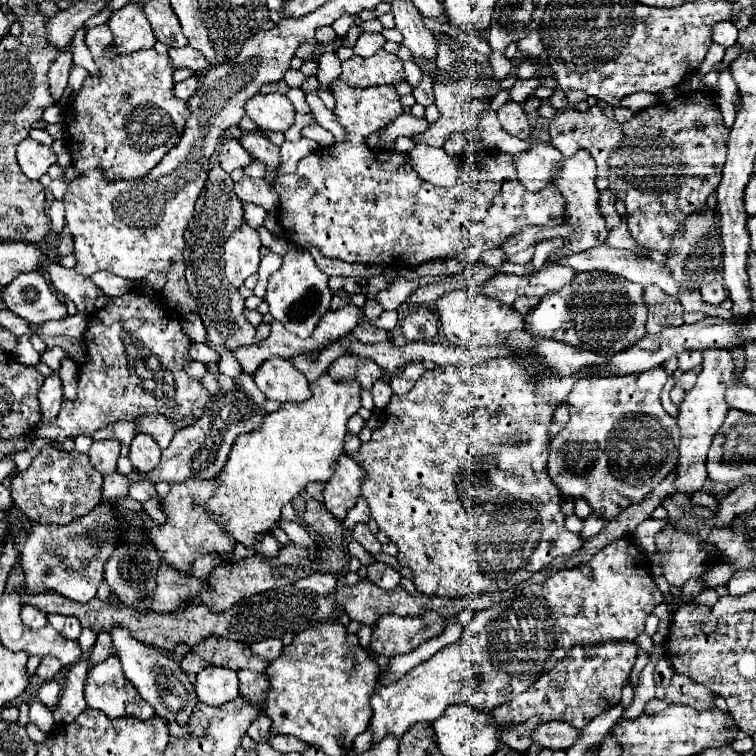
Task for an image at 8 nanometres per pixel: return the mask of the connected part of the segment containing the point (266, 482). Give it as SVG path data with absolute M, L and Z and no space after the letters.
M323 374L317 382L311 382L311 392L313 396L309 400L287 402L277 412L267 414L263 428L259 428L257 432L239 436L237 444L233 444L229 452L223 470L217 474L217 490L205 502L205 510L215 522L223 526L223 530L235 540L235 544L255 548L255 534L269 532L273 526L277 526L281 508L285 504L289 504L309 482L327 482L333 476L337 458L343 454L347 420L361 408L361 386L357 382L335 382L331 376Z

